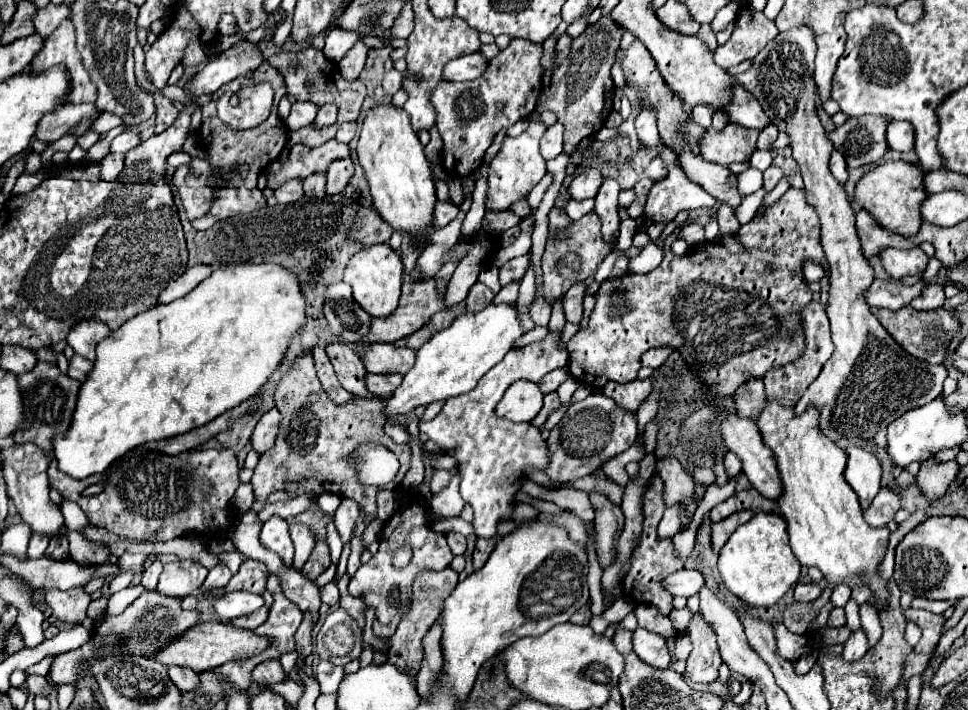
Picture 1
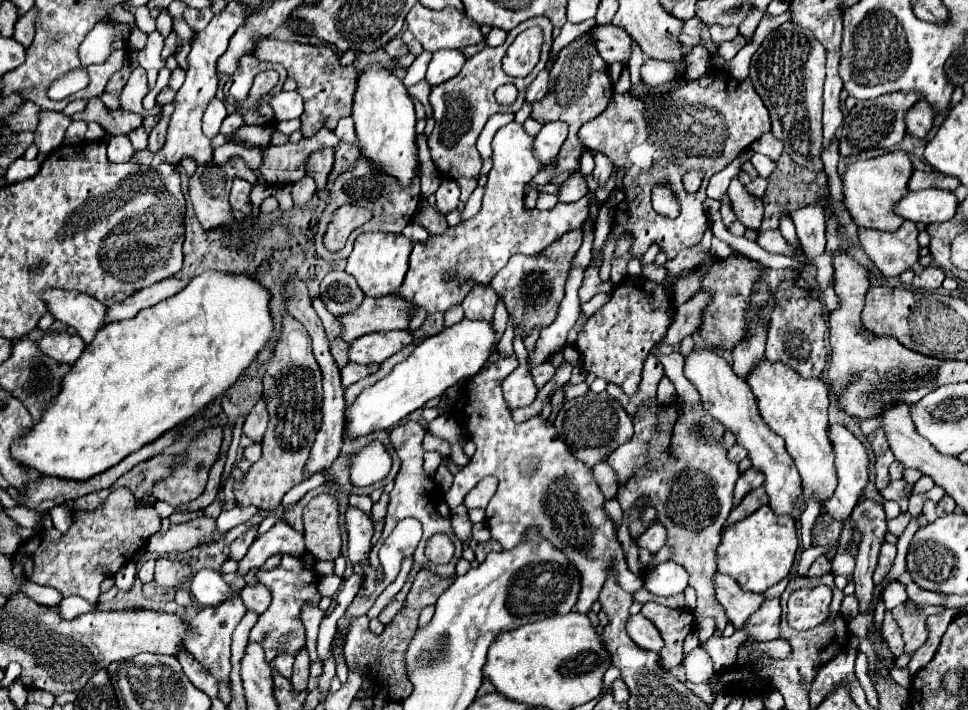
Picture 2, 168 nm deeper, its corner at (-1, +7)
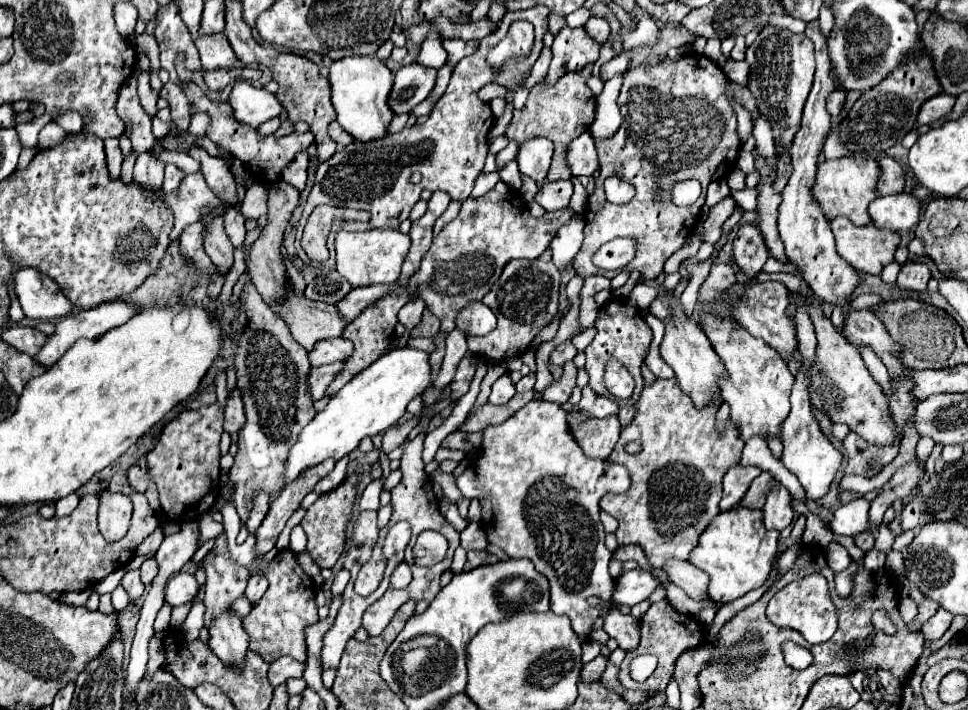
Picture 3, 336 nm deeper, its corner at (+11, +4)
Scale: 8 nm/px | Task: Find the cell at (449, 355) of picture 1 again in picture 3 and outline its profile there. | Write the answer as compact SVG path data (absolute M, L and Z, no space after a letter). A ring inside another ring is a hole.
M402 347L382 355L370 367L360 371L352 381L348 381L336 395L332 395L330 403L322 411L318 411L316 417L302 429L296 445L288 455L286 483L296 479L304 469L314 467L328 457L340 461L350 451L354 451L366 435L374 437L394 427L398 419L406 413L406 405L416 395L422 395L430 385L430 353Z

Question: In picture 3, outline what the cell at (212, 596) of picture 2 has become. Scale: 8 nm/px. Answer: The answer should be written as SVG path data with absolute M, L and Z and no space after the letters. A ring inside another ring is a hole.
M176 573L166 585L166 603L172 607L192 603L200 591L198 581L190 573Z

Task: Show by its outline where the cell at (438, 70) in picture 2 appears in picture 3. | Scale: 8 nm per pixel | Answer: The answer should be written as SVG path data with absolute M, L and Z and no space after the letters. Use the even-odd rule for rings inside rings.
M420 63L404 65L394 75L394 87L392 87L388 105L396 115L410 113L420 101L428 97L434 85L436 85L434 67L424 67Z

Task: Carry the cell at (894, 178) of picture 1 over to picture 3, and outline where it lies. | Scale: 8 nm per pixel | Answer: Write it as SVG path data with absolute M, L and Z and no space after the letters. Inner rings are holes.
M840 157L826 159L818 165L814 199L820 203L824 215L832 221L836 217L848 217L854 225L870 225L872 219L868 215L868 203L876 199L876 183L880 179L880 165L876 159L864 157Z

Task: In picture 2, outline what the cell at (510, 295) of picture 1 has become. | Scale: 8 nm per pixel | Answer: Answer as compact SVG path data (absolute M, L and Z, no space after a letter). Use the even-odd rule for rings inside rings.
M509 317L507 327L497 345L497 350L503 354L503 357L508 357L513 354L514 337L514 323L512 322L512 318Z

